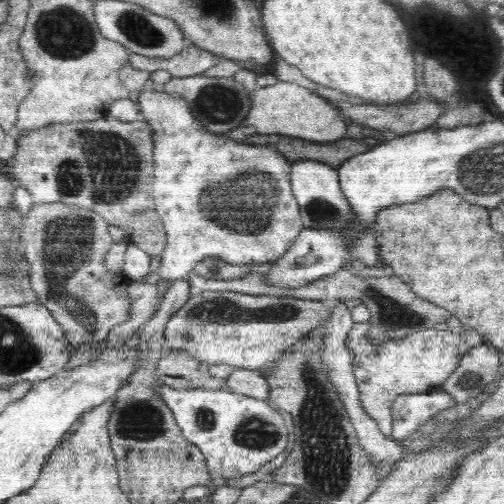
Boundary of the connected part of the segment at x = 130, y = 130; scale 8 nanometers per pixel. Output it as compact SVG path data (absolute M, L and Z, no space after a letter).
M108 115L84 123L50 123L31 131L20 136L20 150L12 158L8 175L28 190L33 204L62 202L92 210L108 225L124 229L131 242L152 258L162 254L166 231L153 199L155 141L146 120L123 122Z

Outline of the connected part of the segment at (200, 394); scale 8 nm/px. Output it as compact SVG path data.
M160 383L157 393L173 412L184 438L200 449L212 475L226 478L258 472L288 446L288 429L280 411L264 400L222 389L175 389Z

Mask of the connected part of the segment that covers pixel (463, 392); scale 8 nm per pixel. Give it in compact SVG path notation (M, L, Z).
M490 342L472 347L455 371L439 386L457 402L476 398L498 376L500 350Z

